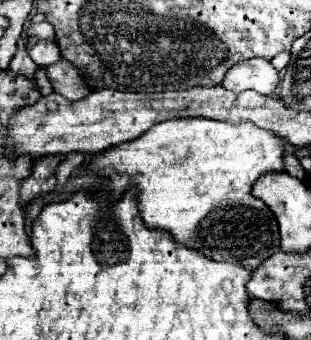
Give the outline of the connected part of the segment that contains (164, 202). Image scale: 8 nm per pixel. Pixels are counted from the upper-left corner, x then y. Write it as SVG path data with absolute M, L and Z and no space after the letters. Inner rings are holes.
M198 117L168 119L140 139L92 156L84 169L72 173L60 191L40 197L36 205L28 207L28 213L36 217L40 205L66 199L80 189L98 191L104 183L110 189L110 199L121 197L129 186L138 187L140 213L148 227L168 229L172 237L216 261L242 263L256 269L280 249L280 237L274 213L252 195L252 185L262 175L286 171L286 145L282 137L250 121L234 125Z

